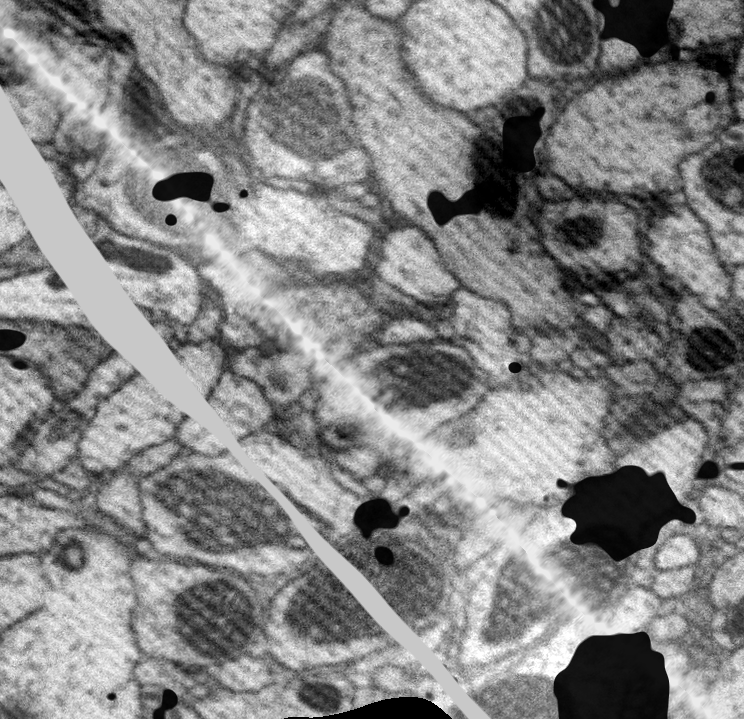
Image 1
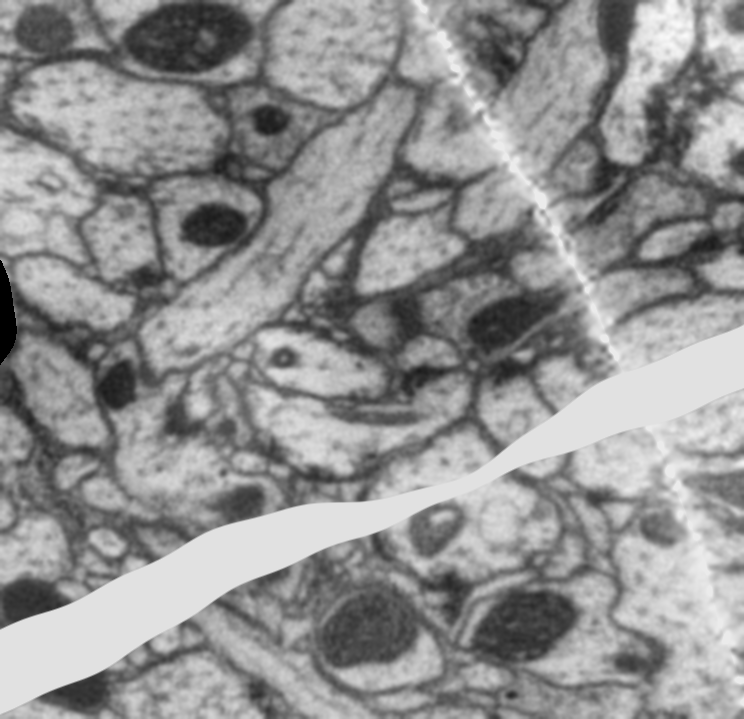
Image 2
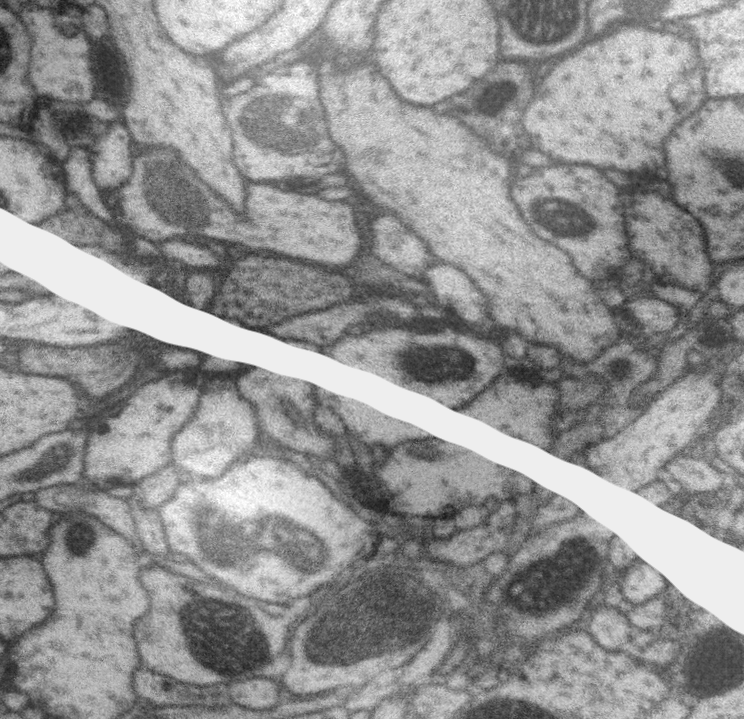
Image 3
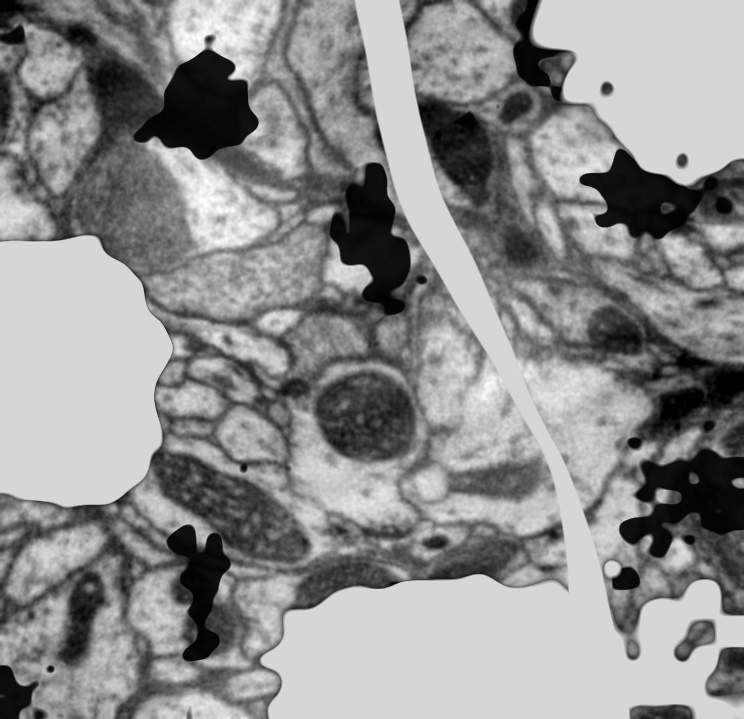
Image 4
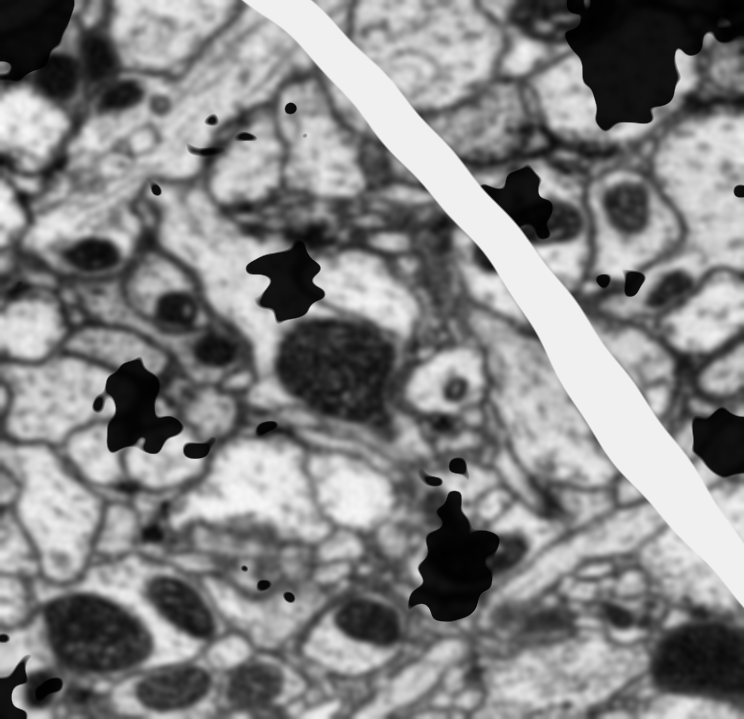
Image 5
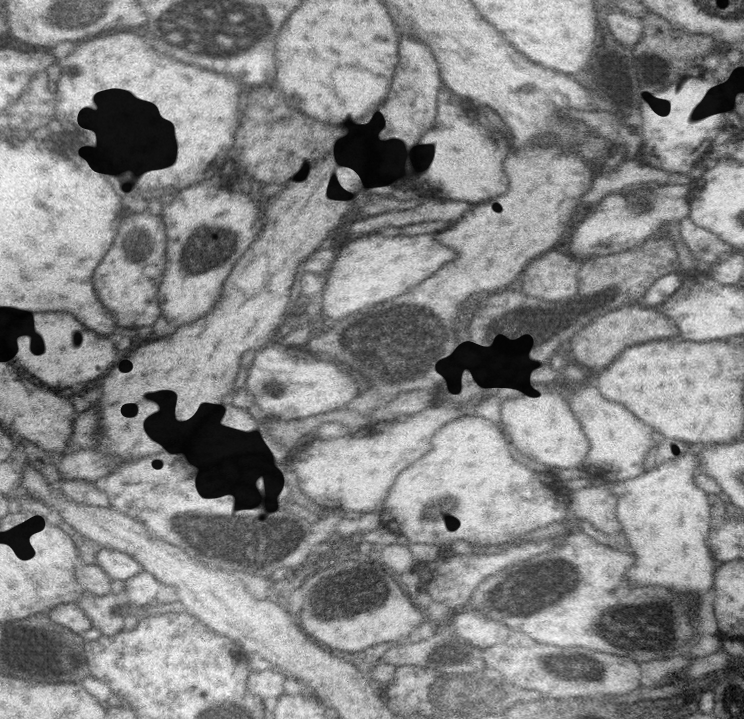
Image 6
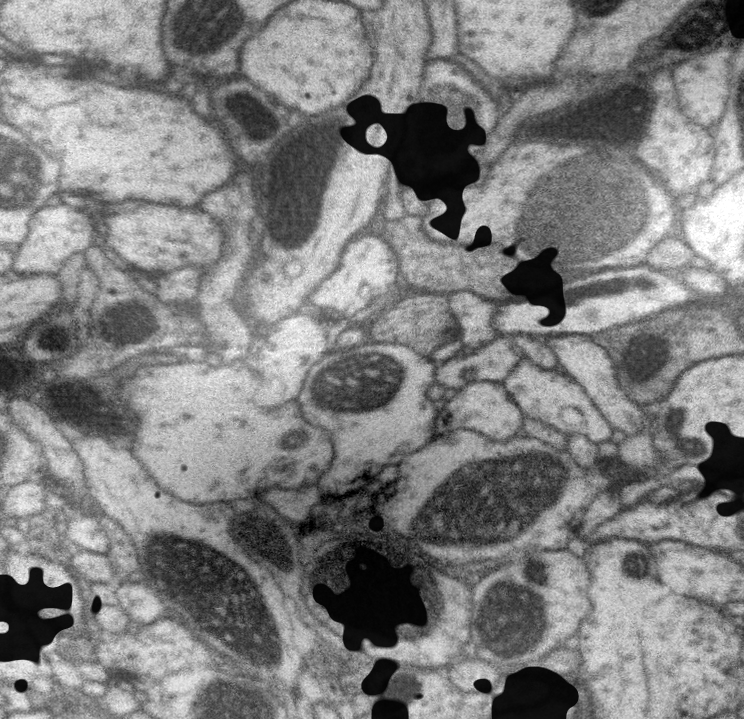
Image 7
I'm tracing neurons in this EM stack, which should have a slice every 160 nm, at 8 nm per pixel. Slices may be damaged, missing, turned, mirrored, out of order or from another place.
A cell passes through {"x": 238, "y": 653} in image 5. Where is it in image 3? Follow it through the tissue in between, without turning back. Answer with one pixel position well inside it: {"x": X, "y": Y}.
{"x": 256, "y": 694}

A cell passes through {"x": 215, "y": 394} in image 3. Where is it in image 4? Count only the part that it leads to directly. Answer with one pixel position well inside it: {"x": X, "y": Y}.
{"x": 247, "y": 435}

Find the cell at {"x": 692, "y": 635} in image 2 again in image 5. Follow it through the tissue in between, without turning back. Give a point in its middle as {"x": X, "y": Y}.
{"x": 59, "y": 514}

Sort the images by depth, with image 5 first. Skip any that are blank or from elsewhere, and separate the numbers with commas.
5, 6, 2, 3, 1, 7, 4

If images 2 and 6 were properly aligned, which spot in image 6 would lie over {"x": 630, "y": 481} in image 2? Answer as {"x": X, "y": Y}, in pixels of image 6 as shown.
{"x": 629, "y": 459}

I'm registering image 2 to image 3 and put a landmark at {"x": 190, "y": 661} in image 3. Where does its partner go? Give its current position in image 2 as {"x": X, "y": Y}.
{"x": 556, "y": 663}

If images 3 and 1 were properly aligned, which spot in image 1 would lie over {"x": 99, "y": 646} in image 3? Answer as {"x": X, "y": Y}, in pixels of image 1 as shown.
{"x": 86, "y": 644}

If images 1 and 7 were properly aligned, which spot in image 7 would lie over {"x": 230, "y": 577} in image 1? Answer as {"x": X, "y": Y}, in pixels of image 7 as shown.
{"x": 494, "y": 569}

